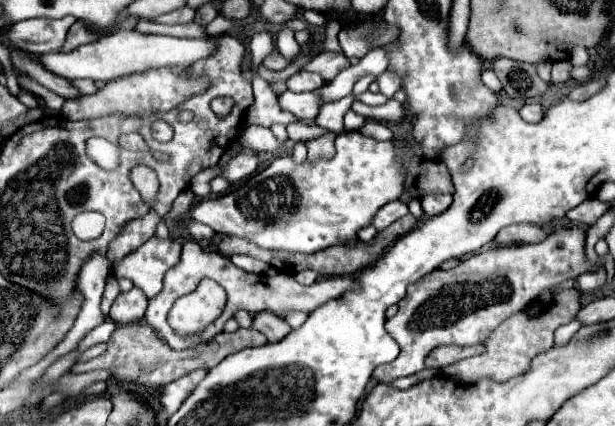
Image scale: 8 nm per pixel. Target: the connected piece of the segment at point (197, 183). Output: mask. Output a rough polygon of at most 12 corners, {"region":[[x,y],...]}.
{"region":[[203,170],[191,180],[191,190],[199,198],[209,196],[213,170]]}

